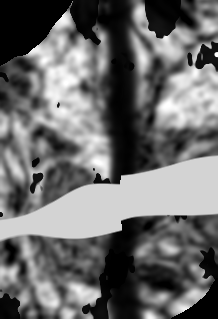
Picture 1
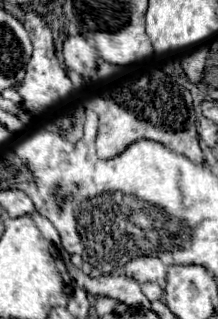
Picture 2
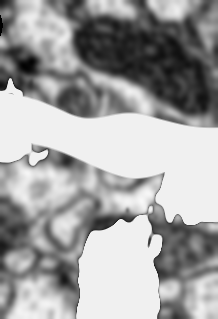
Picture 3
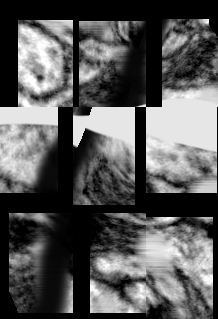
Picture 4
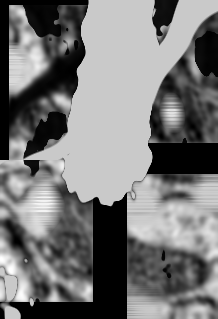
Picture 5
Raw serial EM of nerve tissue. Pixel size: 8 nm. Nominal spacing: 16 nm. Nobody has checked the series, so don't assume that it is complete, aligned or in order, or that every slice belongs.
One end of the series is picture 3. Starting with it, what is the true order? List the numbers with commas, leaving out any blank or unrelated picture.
3, 5, 1, 2, 4

